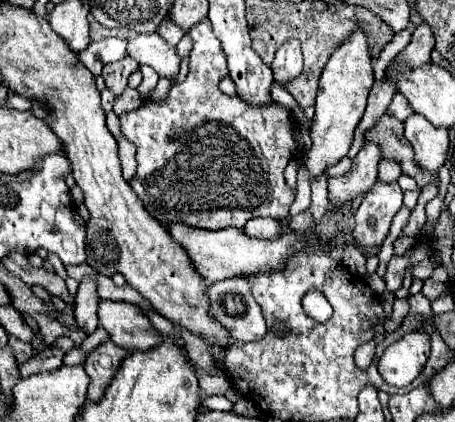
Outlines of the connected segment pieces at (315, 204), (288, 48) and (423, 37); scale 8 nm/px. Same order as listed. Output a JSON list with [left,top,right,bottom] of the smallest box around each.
[[309,176,329,222],[271,40,303,86],[401,24,435,64]]

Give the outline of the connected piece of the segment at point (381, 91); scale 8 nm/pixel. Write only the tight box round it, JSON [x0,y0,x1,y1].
[347,80,395,158]

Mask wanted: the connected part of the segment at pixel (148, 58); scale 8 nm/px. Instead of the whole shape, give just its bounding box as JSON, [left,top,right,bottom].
[127,34,181,76]

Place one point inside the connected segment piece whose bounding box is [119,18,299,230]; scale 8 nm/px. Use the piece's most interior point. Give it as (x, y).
(205, 159)

